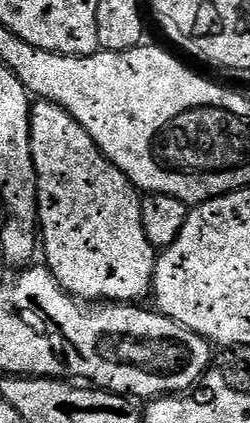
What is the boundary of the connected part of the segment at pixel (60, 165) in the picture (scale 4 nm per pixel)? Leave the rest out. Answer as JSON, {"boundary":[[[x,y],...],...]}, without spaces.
{"boundary":[[[36,99],[31,105],[31,153],[33,154],[33,166],[39,183],[39,218],[37,221],[38,231],[41,233],[41,256],[44,256],[45,267],[48,268],[57,278],[57,282],[76,300],[84,302],[114,302],[117,304],[134,305],[136,302],[143,302],[143,299],[150,297],[153,292],[153,281],[155,278],[155,262],[157,250],[145,238],[145,226],[141,226],[141,206],[143,205],[140,193],[137,191],[131,179],[126,176],[105,154],[100,152],[97,142],[89,138],[85,126],[77,122],[61,106],[51,104],[47,100]]]}

